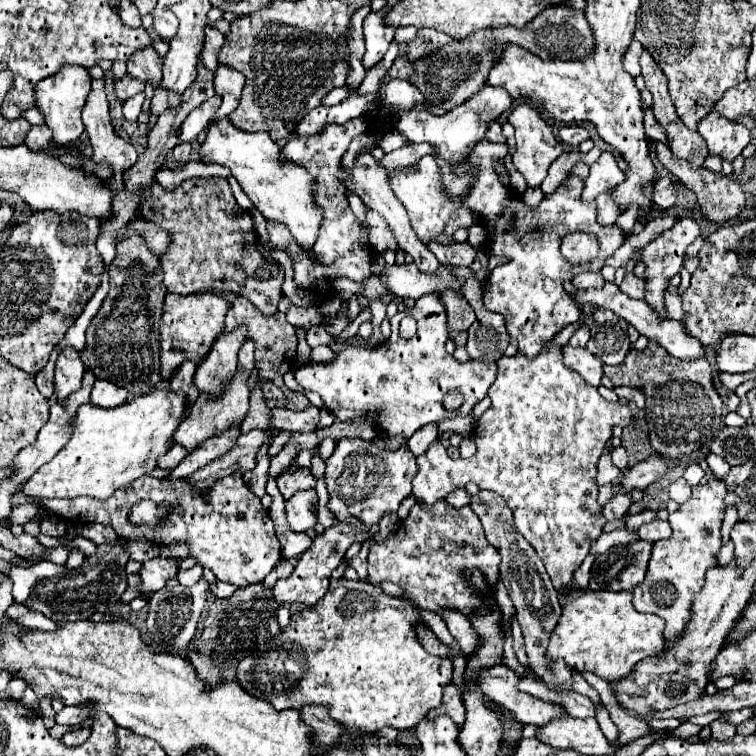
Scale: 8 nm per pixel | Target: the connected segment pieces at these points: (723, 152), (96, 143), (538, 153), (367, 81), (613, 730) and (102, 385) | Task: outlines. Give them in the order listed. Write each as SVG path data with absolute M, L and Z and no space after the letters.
M716 111L698 123L698 133L704 137L708 153L722 157L722 161L734 161L750 143L750 131L744 125L724 119Z
M94 79L94 81L92 81L92 91L88 93L86 105L84 105L84 109L82 109L82 121L84 121L86 133L88 133L90 143L92 143L92 149L94 149L94 161L96 161L98 165L102 165L102 163L110 163L110 165L112 165L114 177L108 181L108 185L110 185L110 189L112 189L114 193L122 191L122 189L124 189L122 173L136 163L136 149L134 149L134 145L130 145L128 141L120 139L120 137L114 133L114 127L112 127L112 123L110 123L110 115L108 115L108 101L106 101L106 93L104 93L104 79Z
M520 103L514 107L514 111L508 117L508 123L516 129L516 153L512 157L514 167L524 175L528 187L540 187L540 183L548 175L548 167L554 159L558 159L564 153L562 143L556 141L552 129L544 123L544 119L526 103Z
M392 43L392 47L388 49L388 53L384 55L384 59L382 59L376 67L372 67L372 69L368 71L368 75L364 77L364 81L362 81L360 89L358 89L360 93L376 93L376 91L378 91L382 79L386 77L388 67L390 67L390 65L394 63L394 59L398 57L398 51L400 51L400 47L398 47L396 43Z
M602 708L597 713L595 719L598 721L601 731L605 737L611 742L616 743L618 740L618 731L616 725L612 722L606 708Z
M96 381L94 383L90 403L94 403L96 407L110 409L110 407L120 407L126 401L128 401L128 391L126 389L116 387L110 381Z

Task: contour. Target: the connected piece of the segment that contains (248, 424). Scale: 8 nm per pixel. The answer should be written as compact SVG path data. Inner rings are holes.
M260 383L254 385L252 395L250 395L250 409L246 419L242 421L240 431L252 431L252 429L260 429L260 431L270 431L270 407L266 405L266 399L262 395Z

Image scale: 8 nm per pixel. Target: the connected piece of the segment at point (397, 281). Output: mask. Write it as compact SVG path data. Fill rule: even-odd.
M414 263L392 265L386 275L380 275L380 279L398 297L412 297L412 299L420 299L426 293L438 293L442 291L442 287L450 287L462 293L462 287L466 283L466 279L458 279L454 275L450 265L440 265L438 275L426 275Z

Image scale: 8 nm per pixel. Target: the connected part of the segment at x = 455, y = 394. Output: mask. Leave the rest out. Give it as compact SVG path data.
M458 390L450 391L450 395L446 395L443 405L448 411L454 411L462 405L463 401L464 398Z

